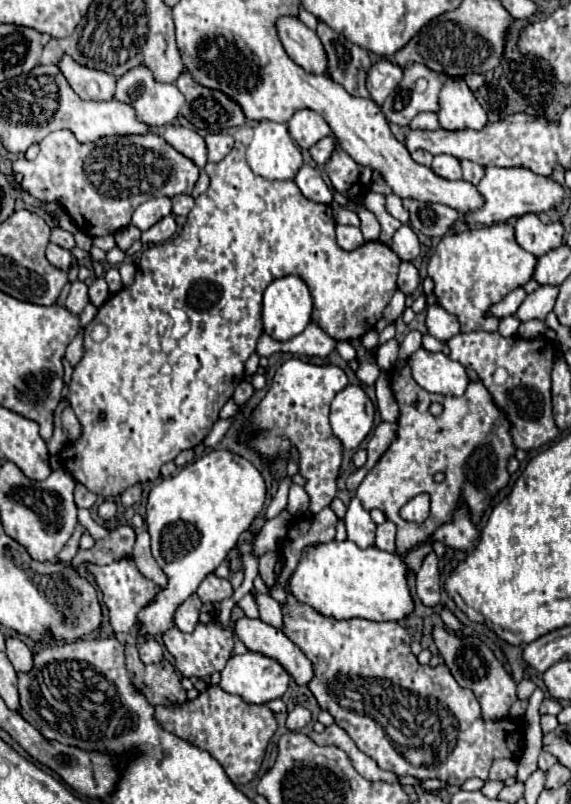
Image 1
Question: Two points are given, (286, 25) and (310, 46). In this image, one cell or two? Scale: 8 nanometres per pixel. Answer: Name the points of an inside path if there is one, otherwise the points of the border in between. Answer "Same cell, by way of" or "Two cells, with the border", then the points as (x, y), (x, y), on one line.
Same cell, by way of (305, 35)

